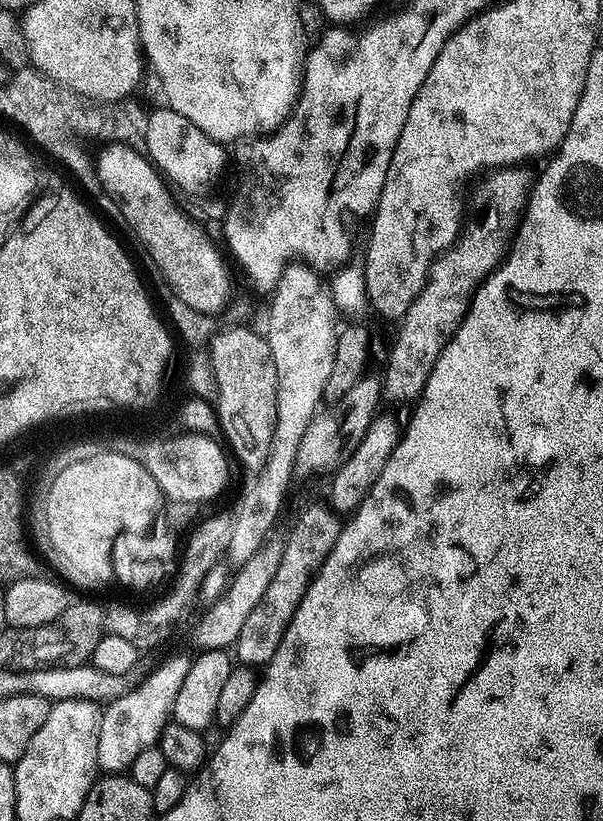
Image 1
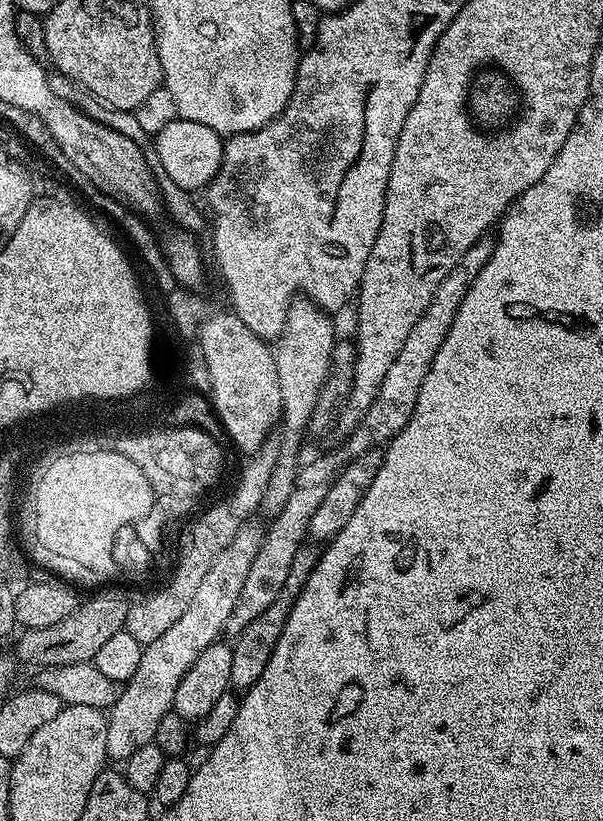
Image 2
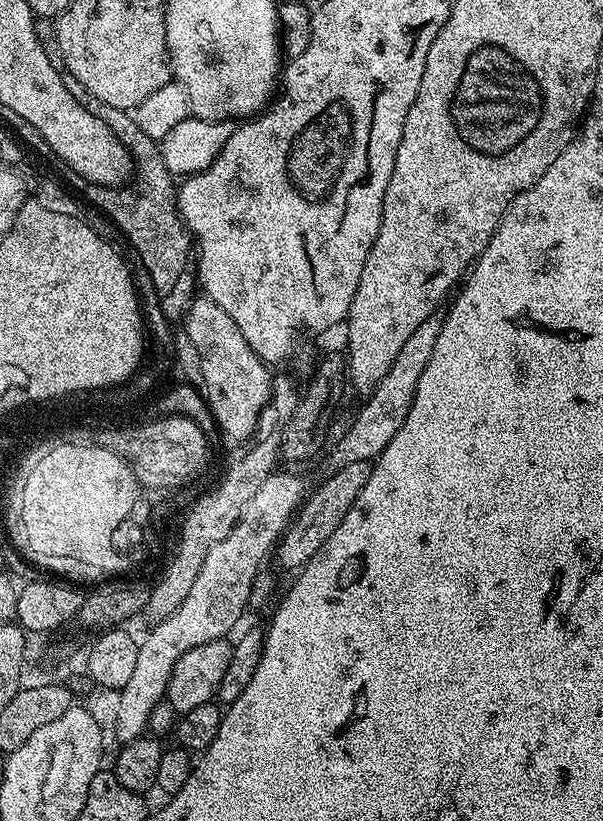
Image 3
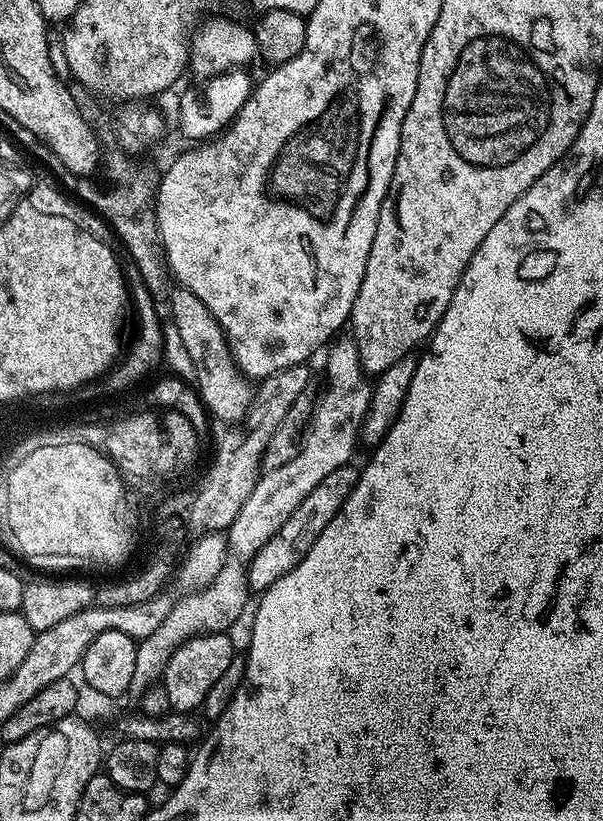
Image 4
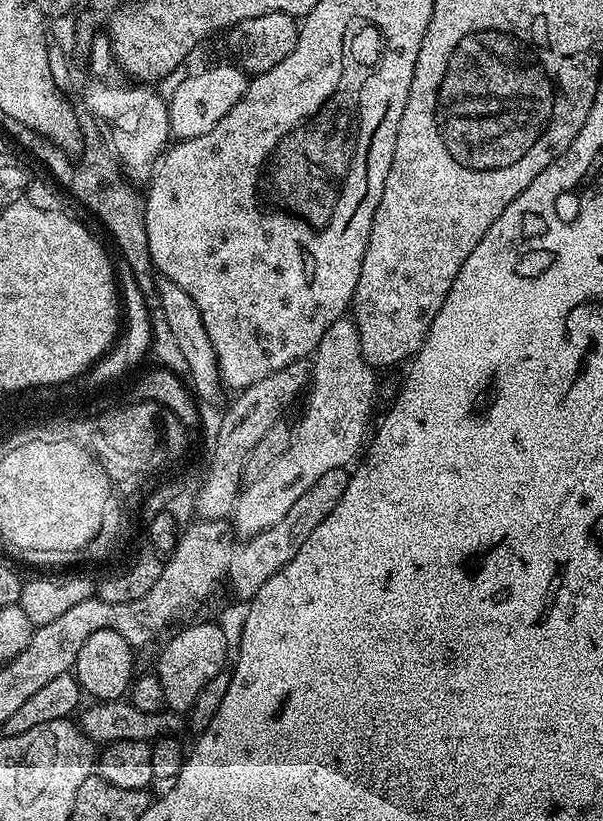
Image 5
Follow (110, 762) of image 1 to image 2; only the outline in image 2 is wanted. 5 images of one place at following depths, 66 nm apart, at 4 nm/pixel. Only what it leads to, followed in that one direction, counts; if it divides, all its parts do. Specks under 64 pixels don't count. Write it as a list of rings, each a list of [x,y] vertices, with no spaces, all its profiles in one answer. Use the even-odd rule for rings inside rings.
[[[194,596],[190,606],[182,610],[182,618],[178,618],[178,622],[174,622],[174,626],[170,626],[166,634],[161,634],[158,638],[154,638],[154,642],[144,645],[142,662],[138,662],[138,670],[134,670],[134,678],[130,678],[121,687],[119,698],[106,712],[108,717],[106,750],[109,761],[122,762],[130,758],[130,754],[134,754],[138,746],[153,743],[154,730],[158,730],[158,722],[162,722],[167,712],[173,711],[172,703],[174,694],[178,692],[178,682],[182,682],[182,678],[186,676],[186,670],[194,664],[194,658],[198,658],[198,654],[202,654],[206,646],[217,643],[221,639],[220,634],[224,634],[228,627],[228,622],[222,622],[222,620],[227,620],[224,616],[212,616],[212,606],[216,606],[216,596]]]

